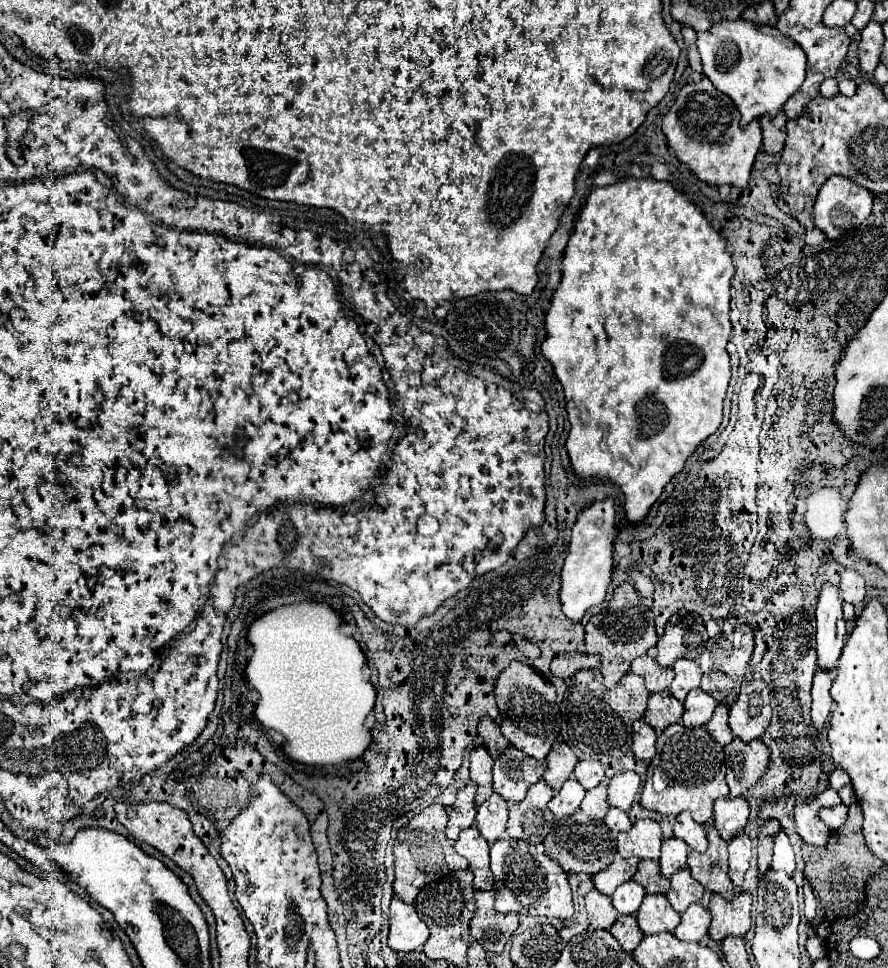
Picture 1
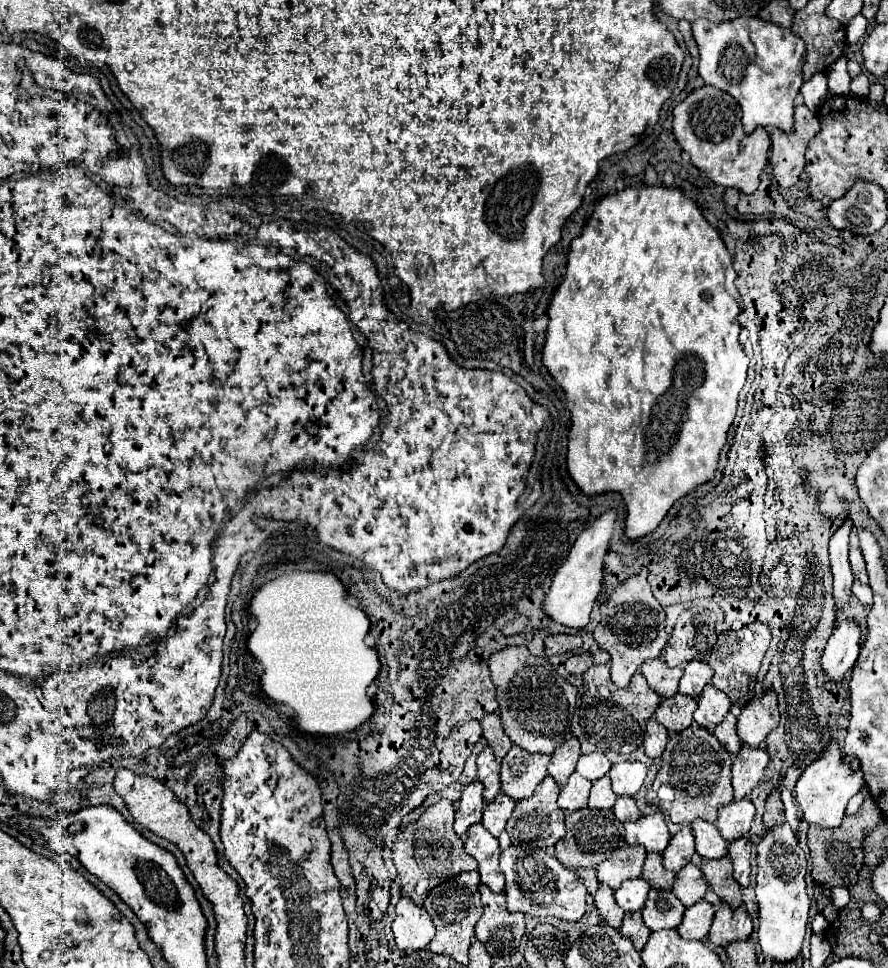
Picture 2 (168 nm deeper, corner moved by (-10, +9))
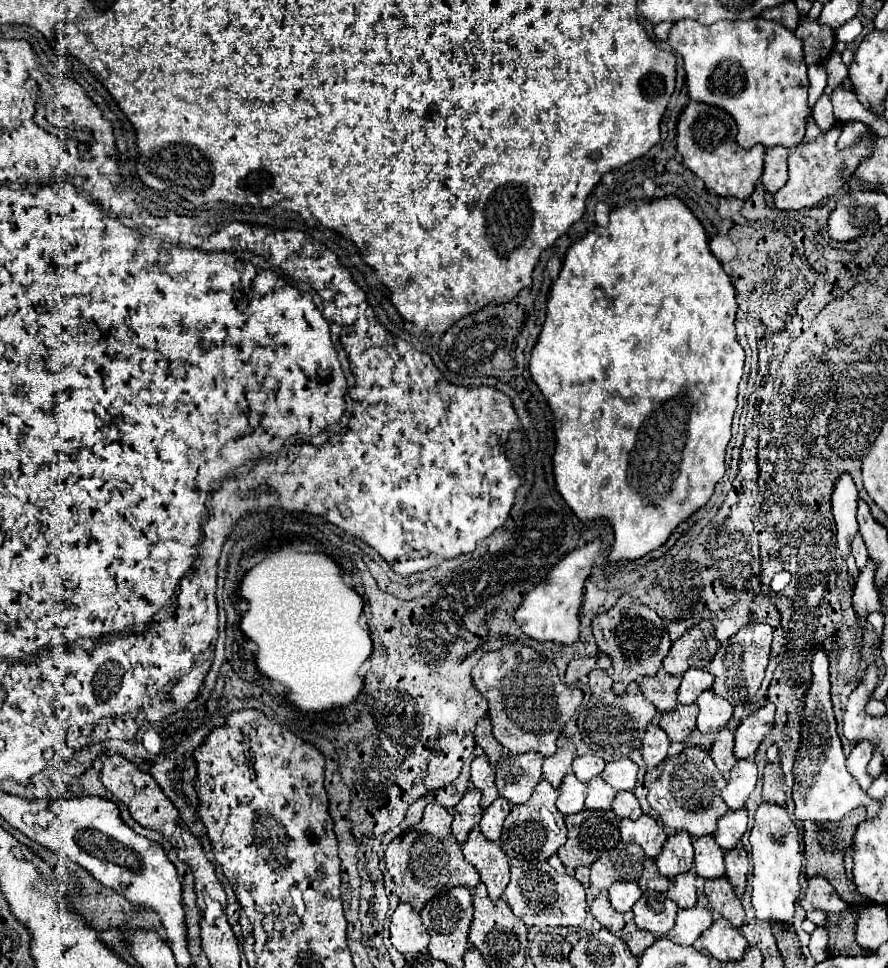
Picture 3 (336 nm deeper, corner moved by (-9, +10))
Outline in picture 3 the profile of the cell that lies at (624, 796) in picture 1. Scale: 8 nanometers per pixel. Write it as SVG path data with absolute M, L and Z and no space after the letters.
M620 759L614 763L606 763L602 771L602 779L616 791L632 791L636 785L638 765L630 759Z

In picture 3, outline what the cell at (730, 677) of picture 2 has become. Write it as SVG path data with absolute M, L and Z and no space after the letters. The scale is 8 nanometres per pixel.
M754 623L754 625L744 625L736 635L724 635L724 627L714 627L714 637L718 641L718 655L710 663L710 673L716 677L714 681L714 693L722 699L726 699L732 707L736 705L746 705L750 699L758 693L764 671L768 665L768 655L770 655L770 645L772 641L772 629L766 623Z

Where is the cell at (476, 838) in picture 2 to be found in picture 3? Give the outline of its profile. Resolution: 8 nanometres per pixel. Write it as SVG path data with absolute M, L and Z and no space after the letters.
M478 829L470 831L462 849L466 861L478 869L482 883L488 887L488 897L496 901L510 881L508 857L498 843L484 839Z

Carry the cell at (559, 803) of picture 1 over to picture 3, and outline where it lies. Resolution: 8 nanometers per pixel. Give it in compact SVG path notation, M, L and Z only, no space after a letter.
M568 771L560 785L560 797L556 801L558 811L566 817L574 815L584 809L584 799L586 799L586 785L578 781L572 771Z

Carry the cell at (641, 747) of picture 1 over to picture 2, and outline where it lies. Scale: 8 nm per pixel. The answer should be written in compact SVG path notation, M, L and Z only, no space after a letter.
M649 720L647 722L647 730L645 730L645 740L643 740L643 746L645 746L645 754L649 758L659 758L665 750L665 744L667 744L667 728L661 726L657 720Z

